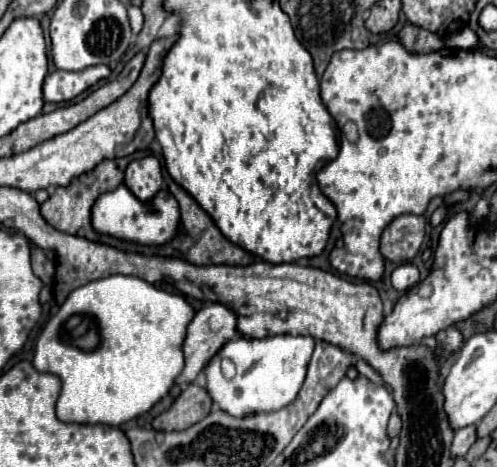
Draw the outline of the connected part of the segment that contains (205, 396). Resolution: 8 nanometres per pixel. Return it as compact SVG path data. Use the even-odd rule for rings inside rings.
M191 384L179 394L179 398L173 402L173 406L167 412L163 412L153 420L153 428L163 432L189 428L191 424L203 420L209 414L211 404L213 400L209 392L197 384Z

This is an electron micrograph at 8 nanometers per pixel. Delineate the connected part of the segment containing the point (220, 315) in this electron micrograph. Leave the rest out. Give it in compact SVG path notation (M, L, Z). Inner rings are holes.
M209 304L205 308L201 308L195 318L191 320L191 324L187 326L187 336L183 342L183 354L185 354L185 368L183 372L177 376L175 384L191 384L195 380L195 376L209 364L209 360L223 348L225 342L233 340L237 336L237 328L235 328L237 316L225 308L223 304Z

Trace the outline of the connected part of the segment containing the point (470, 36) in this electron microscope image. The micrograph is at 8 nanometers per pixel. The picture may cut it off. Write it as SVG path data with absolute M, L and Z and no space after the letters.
M463 28L451 36L445 38L445 44L451 46L451 48L477 48L477 36L469 30L469 28Z

